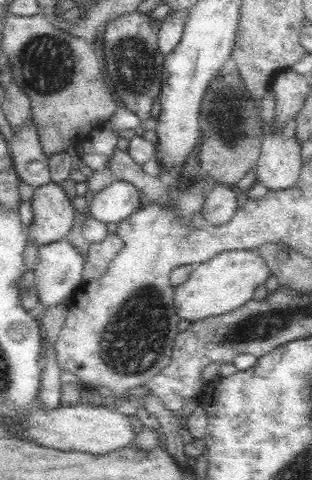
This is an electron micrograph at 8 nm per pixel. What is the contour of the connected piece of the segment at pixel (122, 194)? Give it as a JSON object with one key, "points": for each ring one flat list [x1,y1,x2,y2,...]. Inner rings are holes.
{"points":[[115,180,90,197,90,212,98,220,118,223,144,204,142,190,130,181]]}

